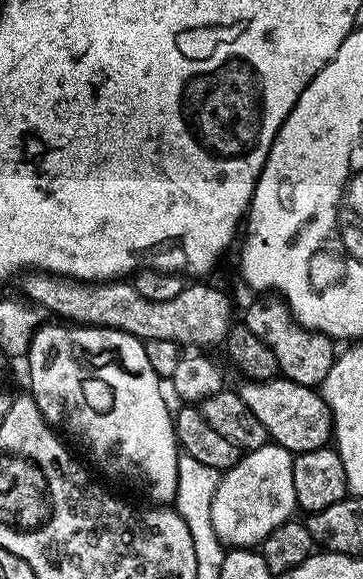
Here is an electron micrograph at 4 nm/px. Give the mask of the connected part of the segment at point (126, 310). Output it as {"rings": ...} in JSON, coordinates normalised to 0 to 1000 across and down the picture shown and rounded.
{"rings":[[[80,465],[52,475],[52,485],[52,506],[135,544],[157,542],[165,547],[157,551],[196,553],[226,563],[314,566],[388,587],[468,587],[518,601],[573,601],[562,598],[595,598],[603,591],[609,596],[645,561],[639,522],[595,494],[518,491],[468,518],[402,518],[353,484],[218,487],[212,480]]]}

